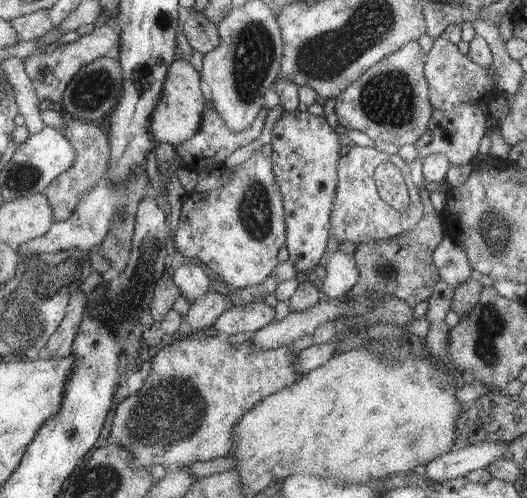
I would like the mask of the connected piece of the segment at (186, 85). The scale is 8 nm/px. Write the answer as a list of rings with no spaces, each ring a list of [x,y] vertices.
[[[184,56],[179,60],[174,60],[170,66],[170,75],[167,76],[164,85],[162,100],[151,115],[150,128],[154,139],[159,143],[169,143],[175,146],[195,136],[201,130],[201,114],[205,110],[205,102],[207,100],[199,88],[197,70],[189,62],[185,62]]]

